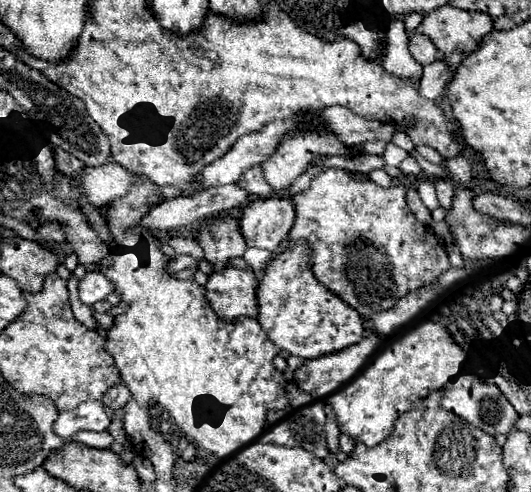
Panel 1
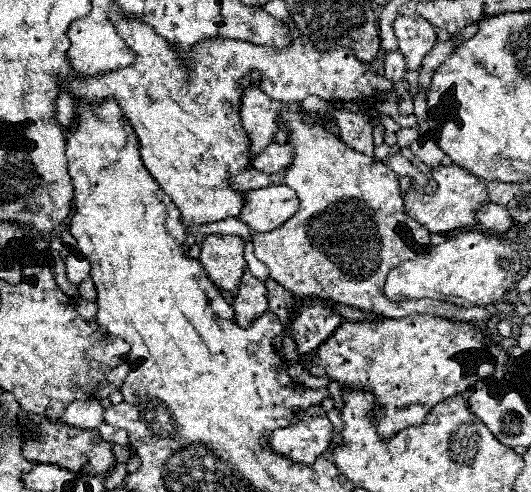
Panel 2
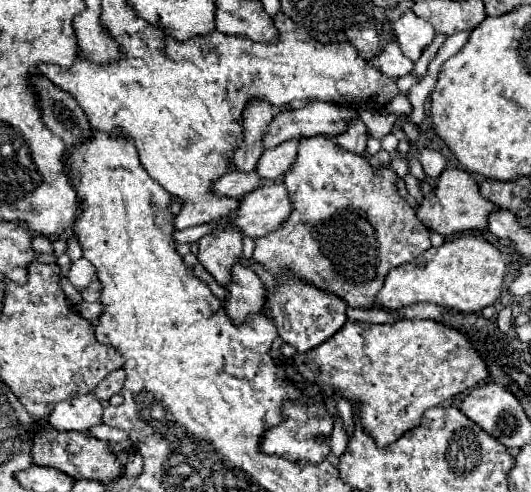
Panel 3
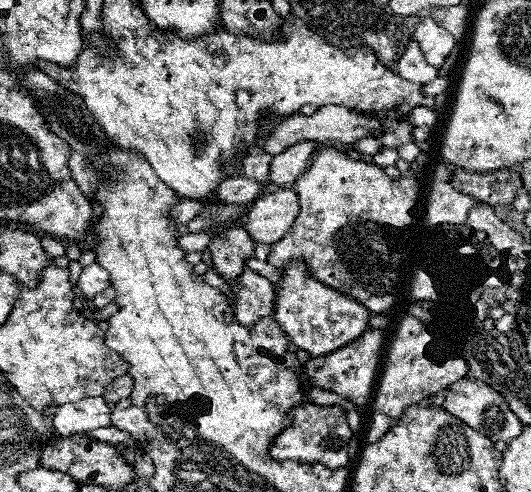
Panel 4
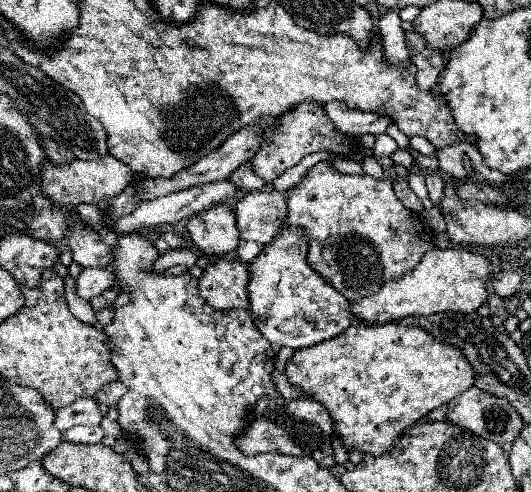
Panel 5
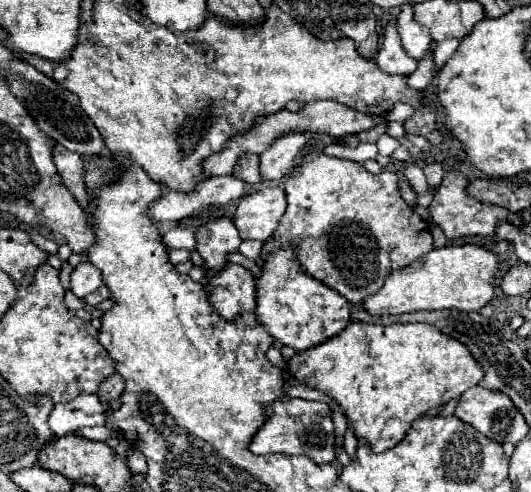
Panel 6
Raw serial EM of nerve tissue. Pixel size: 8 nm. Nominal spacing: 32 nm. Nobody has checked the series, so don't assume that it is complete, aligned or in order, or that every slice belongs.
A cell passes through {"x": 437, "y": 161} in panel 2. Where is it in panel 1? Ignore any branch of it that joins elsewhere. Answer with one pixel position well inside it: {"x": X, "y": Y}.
{"x": 445, "y": 189}

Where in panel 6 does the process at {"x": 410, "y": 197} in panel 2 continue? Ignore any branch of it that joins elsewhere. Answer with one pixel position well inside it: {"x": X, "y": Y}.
{"x": 459, "y": 216}

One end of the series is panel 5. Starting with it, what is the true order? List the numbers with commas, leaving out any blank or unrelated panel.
5, 1, 6, 4, 3, 2

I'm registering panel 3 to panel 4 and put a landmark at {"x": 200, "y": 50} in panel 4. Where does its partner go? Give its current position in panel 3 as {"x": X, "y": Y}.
{"x": 192, "y": 47}

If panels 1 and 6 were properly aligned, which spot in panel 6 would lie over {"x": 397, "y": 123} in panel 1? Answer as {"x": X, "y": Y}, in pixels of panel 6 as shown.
{"x": 390, "y": 115}

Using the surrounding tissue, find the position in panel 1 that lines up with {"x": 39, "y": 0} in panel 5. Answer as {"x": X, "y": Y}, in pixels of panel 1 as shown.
{"x": 42, "y": 4}

